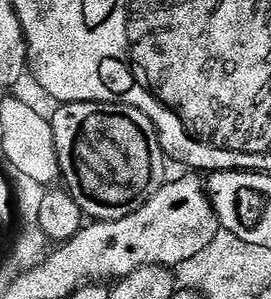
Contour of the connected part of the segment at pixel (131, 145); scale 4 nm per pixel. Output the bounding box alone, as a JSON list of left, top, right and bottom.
[50,104,165,221]

